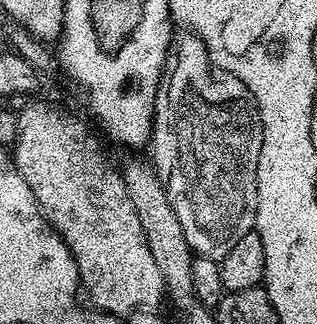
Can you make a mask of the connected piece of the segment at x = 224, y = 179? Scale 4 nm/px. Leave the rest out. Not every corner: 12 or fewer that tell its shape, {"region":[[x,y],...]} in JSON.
{"region":[[186,36],[152,164],[197,256],[255,232],[262,120]]}

